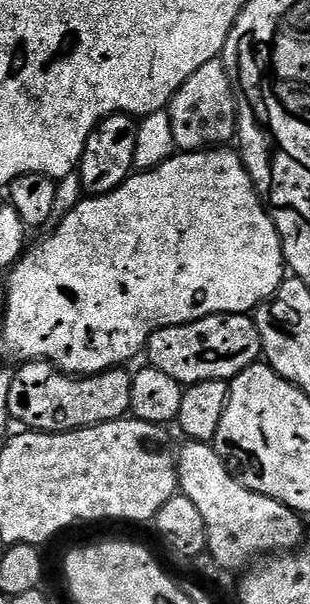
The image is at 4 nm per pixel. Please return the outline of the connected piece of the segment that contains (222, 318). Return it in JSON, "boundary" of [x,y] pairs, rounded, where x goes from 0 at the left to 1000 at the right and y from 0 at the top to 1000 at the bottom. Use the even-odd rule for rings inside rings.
{"boundary":[[[671,522],[626,535],[529,541],[481,560],[477,599],[500,611],[565,624],[587,637],[723,627],[748,631],[784,611],[845,593],[842,560],[826,526],[787,522]]]}

